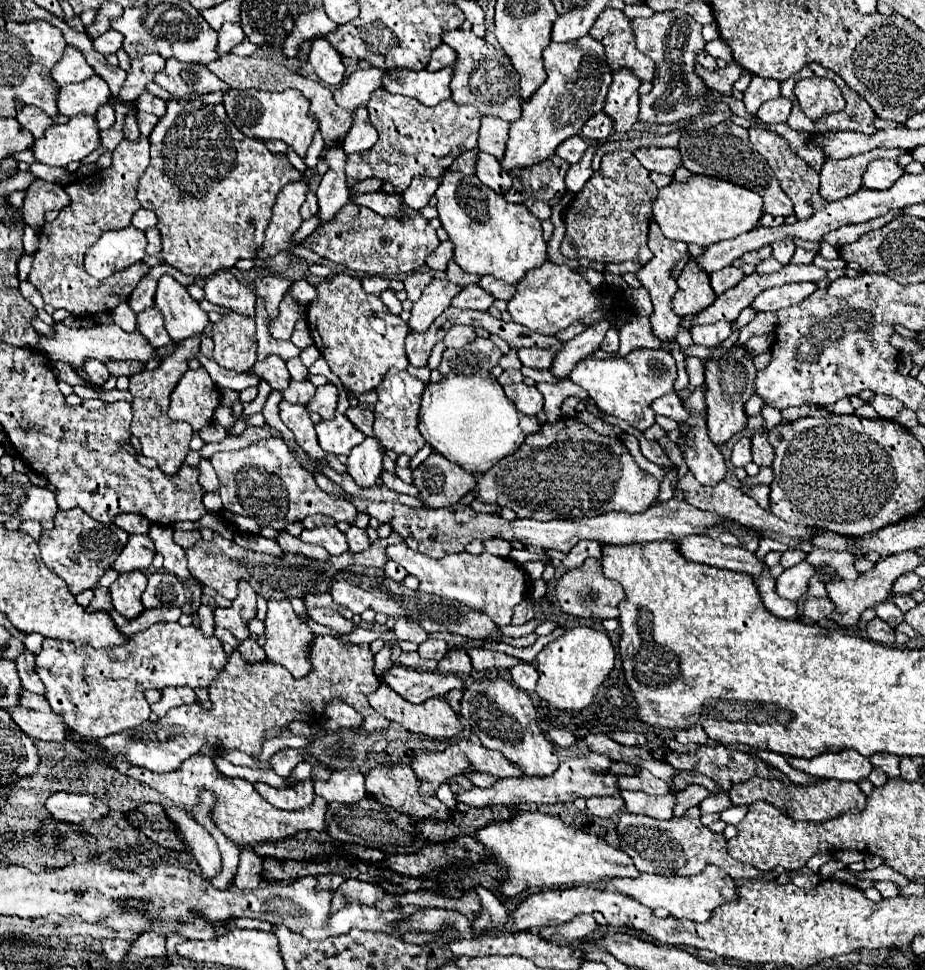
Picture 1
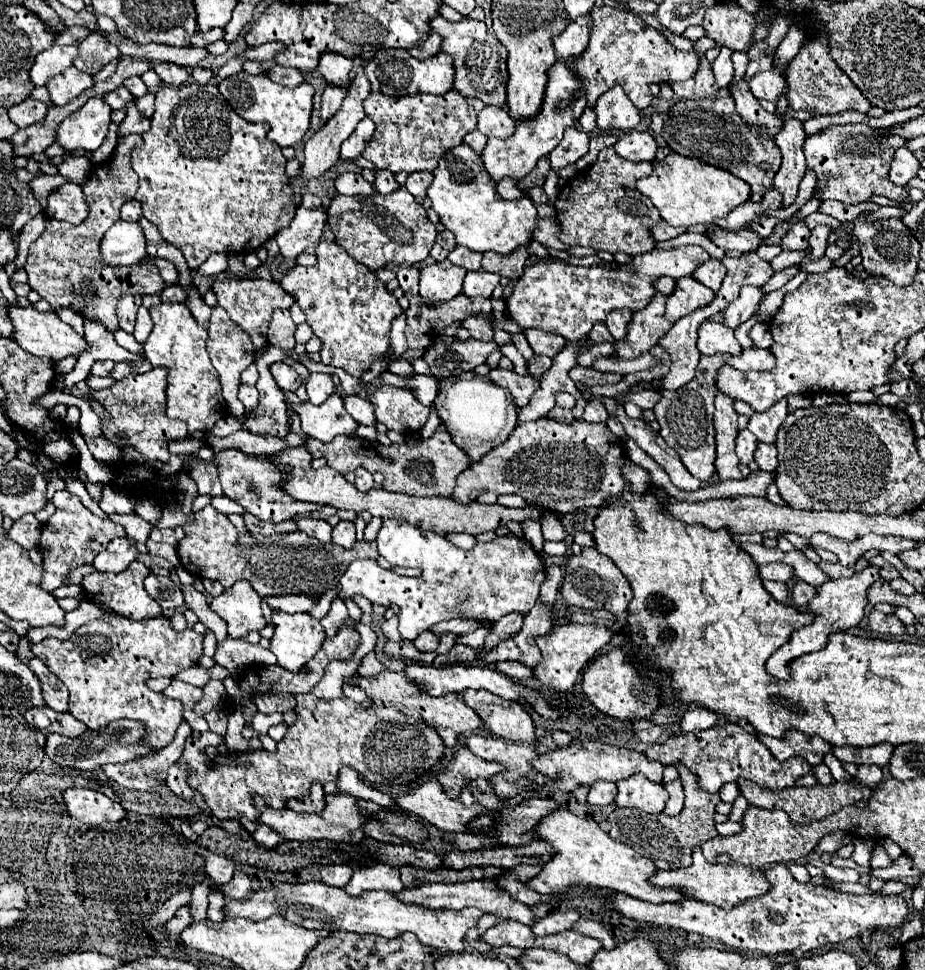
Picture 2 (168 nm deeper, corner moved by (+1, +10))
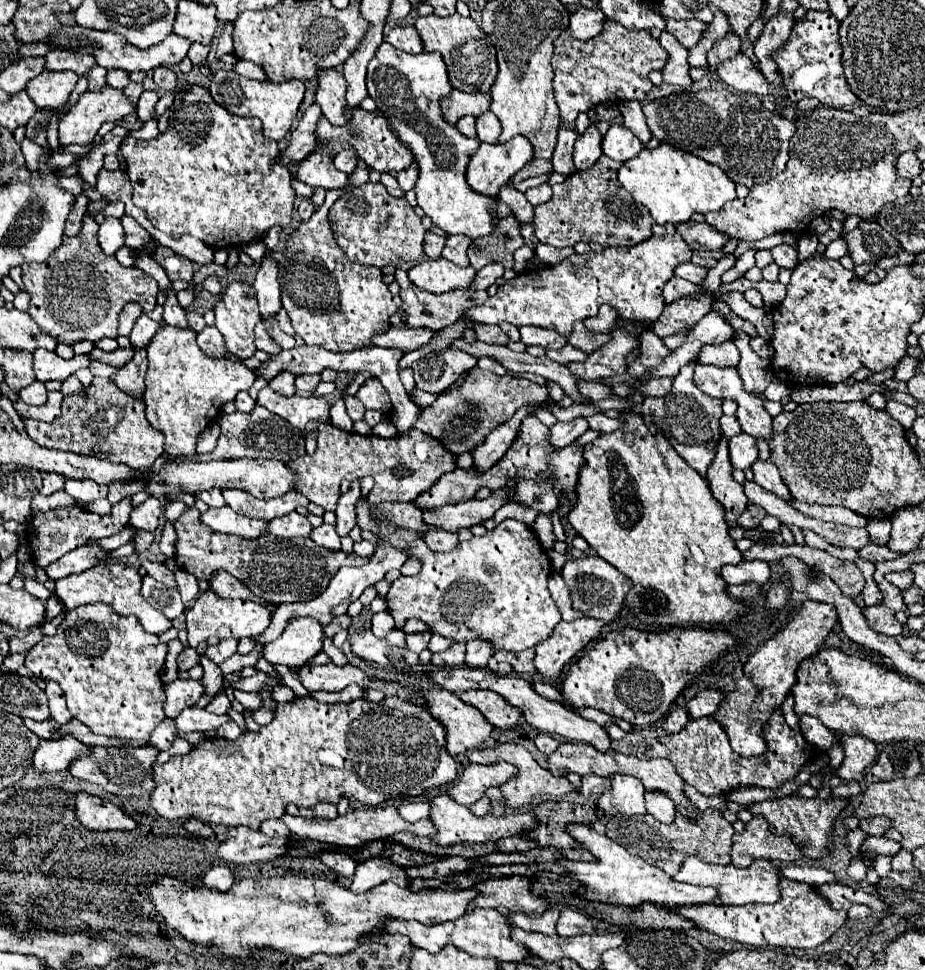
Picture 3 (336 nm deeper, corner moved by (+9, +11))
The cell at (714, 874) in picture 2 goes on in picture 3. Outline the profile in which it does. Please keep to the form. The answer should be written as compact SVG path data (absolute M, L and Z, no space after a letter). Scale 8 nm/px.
M687 857L679 875L675 875L675 881L689 883L689 885L701 885L701 887L717 887L719 891L719 903L723 905L745 905L745 903L777 903L779 899L779 883L781 883L781 871L771 861L757 861L751 867L735 867L735 865L709 865L703 863L697 857Z

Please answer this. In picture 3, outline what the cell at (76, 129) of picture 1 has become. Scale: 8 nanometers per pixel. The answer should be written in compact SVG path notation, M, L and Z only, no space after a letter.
M103 87L101 91L85 91L79 97L79 103L69 113L65 113L61 117L61 121L59 121L59 141L61 141L61 145L71 145L71 143L89 145L103 123L107 123L107 121L119 123L121 119L125 119L131 113L135 113L135 105L129 101L129 97L121 89Z

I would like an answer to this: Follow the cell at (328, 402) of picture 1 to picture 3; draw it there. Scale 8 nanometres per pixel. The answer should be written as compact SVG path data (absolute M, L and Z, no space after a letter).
M299 375L297 377L297 389L303 391L315 391L315 387L319 385L321 375Z

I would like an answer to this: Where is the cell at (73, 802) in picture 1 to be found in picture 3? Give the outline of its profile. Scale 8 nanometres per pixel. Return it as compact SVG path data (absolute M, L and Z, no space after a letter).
M79 793L77 795L77 819L91 831L131 831L137 823L123 813L115 803Z

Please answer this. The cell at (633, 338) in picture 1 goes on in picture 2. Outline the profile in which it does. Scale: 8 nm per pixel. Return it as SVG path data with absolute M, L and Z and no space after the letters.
M629 308L615 310L607 316L605 324L607 324L607 328L615 340L623 340L627 336L627 326L629 326L631 318L633 318L633 312L629 312Z

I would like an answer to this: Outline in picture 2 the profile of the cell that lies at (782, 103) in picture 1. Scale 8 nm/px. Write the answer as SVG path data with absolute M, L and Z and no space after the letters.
M773 70L759 72L749 82L749 90L755 98L765 98L773 104L777 104L777 96L781 96L781 88L785 88L785 78Z

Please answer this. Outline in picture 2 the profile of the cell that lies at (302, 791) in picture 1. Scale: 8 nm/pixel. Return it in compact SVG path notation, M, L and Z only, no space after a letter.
M313 784L313 788L309 790L309 796L289 800L289 808L295 810L295 812L315 812L317 814L325 806L323 796L325 796L325 792L323 792L321 784Z

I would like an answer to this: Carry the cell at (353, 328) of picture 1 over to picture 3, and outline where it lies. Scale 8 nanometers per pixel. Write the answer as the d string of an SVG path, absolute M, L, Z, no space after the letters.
M353 187L327 191L325 203L313 213L309 221L301 221L287 241L285 259L279 261L281 301L291 319L295 333L307 345L319 345L329 351L355 351L371 347L371 337L385 333L391 323L389 317L397 311L387 285L381 281L383 273L377 267L353 263L335 243L327 213L331 205Z

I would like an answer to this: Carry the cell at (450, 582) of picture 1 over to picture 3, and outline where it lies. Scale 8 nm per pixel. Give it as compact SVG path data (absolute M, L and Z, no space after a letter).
M505 519L493 531L487 531L483 537L473 537L469 541L457 543L457 547L449 553L433 553L423 541L419 541L409 531L399 531L393 535L377 535L377 541L393 541L395 545L399 543L399 539L411 545L413 549L411 555L419 557L423 567L417 575L403 579L407 581L405 587L401 585L399 579L389 589L387 607L395 619L395 629L401 629L407 623L407 619L419 619L431 627L431 633L439 633L457 643L481 639L491 643L493 651L503 649L517 653L535 647L539 641L547 639L549 633L555 629L555 625L561 621L561 613L547 589L547 579L551 577L553 571L551 561L543 551L543 547L539 545L539 539L535 537L533 529L529 529L525 523L517 519Z

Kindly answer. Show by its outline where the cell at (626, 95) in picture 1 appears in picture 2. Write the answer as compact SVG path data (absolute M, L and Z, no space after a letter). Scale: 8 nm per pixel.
M609 88L609 92L601 94L595 104L597 128L607 130L633 130L639 124L637 106L625 96L623 88Z

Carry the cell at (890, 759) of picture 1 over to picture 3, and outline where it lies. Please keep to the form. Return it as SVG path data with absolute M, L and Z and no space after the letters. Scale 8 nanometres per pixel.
M801 715L799 717L799 729L801 729L803 737L809 743L813 743L815 747L819 747L821 751L827 751L837 741L837 737L819 719L809 717L809 715Z

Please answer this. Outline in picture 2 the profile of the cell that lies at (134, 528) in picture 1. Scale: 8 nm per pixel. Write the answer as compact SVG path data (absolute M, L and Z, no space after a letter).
M105 488L103 498L99 502L99 508L111 516L111 514L133 514L135 510L135 498L119 488Z

